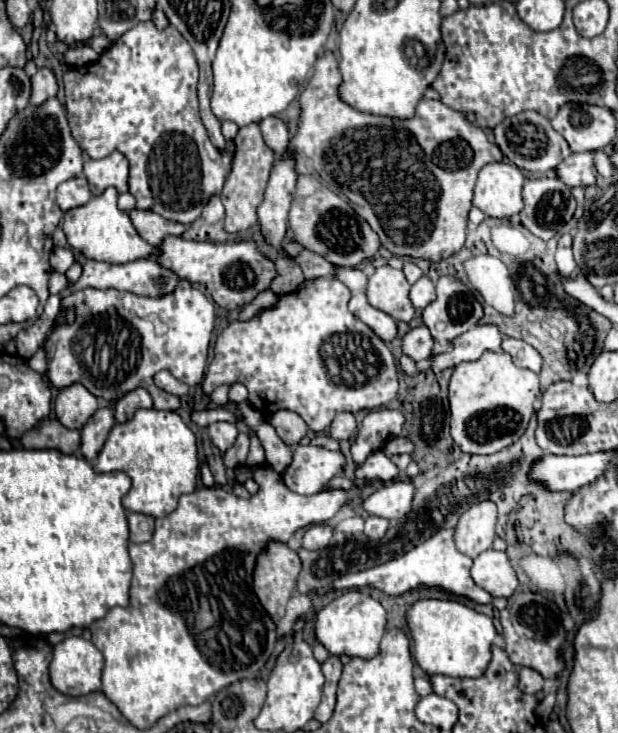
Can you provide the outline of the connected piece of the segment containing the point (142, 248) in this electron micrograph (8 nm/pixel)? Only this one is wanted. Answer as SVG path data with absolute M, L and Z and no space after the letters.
M109 187L105 189L105 193L91 197L85 205L67 211L63 217L63 231L67 235L67 243L89 259L109 263L129 263L141 257L157 255L159 251L139 237L129 219L129 213L117 207L117 195L117 189Z

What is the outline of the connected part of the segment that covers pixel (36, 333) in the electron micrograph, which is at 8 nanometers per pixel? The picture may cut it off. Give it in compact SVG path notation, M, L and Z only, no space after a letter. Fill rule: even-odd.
M51 295L47 299L47 305L45 305L45 311L43 315L37 319L35 325L27 327L27 329L21 329L19 335L15 337L15 345L17 345L17 353L19 357L23 359L31 359L37 349L43 345L47 333L51 331L51 325L55 323L55 317L59 313L59 303L61 303L61 297L59 295Z

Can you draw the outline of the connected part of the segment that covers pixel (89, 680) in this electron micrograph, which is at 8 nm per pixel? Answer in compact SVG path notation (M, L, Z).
M71 635L71 637L59 641L53 649L53 659L51 659L51 665L49 665L51 685L57 691L61 691L63 695L69 695L69 697L81 697L81 695L87 695L91 691L99 691L101 689L103 665L105 665L105 659L103 659L99 649L95 649L83 637Z

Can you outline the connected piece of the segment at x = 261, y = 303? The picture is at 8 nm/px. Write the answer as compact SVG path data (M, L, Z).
M267 289L267 291L263 291L263 293L259 293L241 313L239 313L239 319L249 319L251 315L255 315L259 309L265 309L265 307L269 307L273 301L277 299L277 295L271 291L271 289Z

